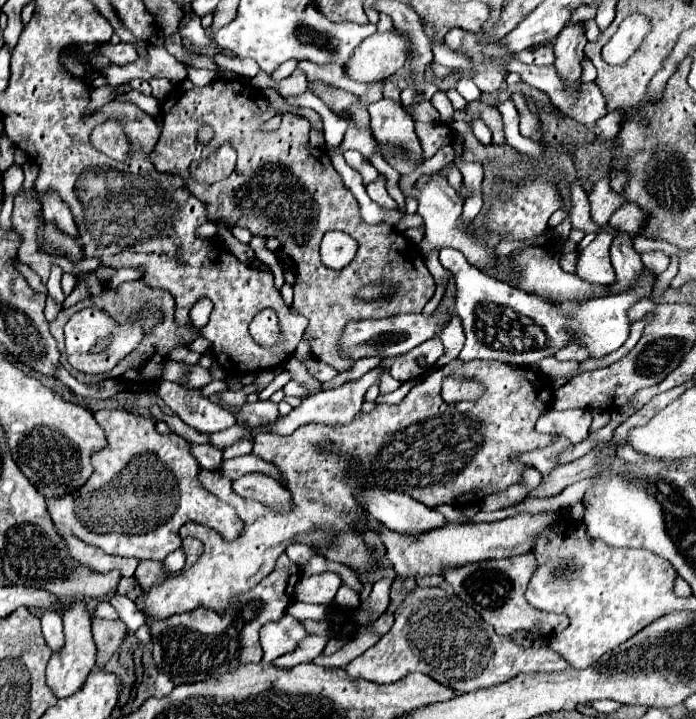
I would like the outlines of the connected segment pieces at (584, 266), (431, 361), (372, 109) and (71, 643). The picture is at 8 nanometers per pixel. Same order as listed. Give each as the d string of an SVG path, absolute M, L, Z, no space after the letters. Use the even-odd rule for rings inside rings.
M602 232L580 252L576 260L576 274L582 280L592 284L602 284L602 286L608 286L614 282L610 244L612 244L612 236Z
M430 338L430 340L422 342L418 348L394 358L388 372L392 378L396 378L400 382L408 382L408 380L420 378L428 368L432 368L436 364L436 360L442 354L444 354L444 346L442 346L440 338Z
M378 100L368 104L368 112L370 112L370 128L374 138L378 140L378 146L382 148L388 164L392 164L392 168L396 168L400 174L412 174L414 168L418 168L426 158L422 156L422 146L420 140L414 132L414 122L412 118L392 100ZM398 150L398 152L396 152Z
M74 600L74 602L66 604L64 610L62 610L66 642L64 642L62 650L52 654L52 658L48 660L48 668L46 668L46 684L52 688L52 692L58 698L68 698L76 690L80 690L86 676L88 676L88 672L94 668L96 644L94 644L92 632L90 632L90 618L92 616L90 616L90 612L88 612L88 608L86 608L86 604L82 600Z

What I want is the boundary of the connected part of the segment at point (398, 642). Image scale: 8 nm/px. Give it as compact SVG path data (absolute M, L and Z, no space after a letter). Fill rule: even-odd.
M416 588L398 606L394 618L396 618L396 622L394 622L392 630L386 636L382 636L380 644L374 644L364 654L360 654L352 664L344 666L344 670L352 678L364 678L364 680L378 682L378 684L390 684L410 672L422 672L422 674L432 676L436 682L454 688L458 694L466 694L466 692L474 692L480 688L498 686L518 674L562 672L568 668L566 660L562 660L562 656L558 656L558 652L548 648L548 644L520 648L508 636L496 634L494 628L490 624L486 624L478 616L478 612L474 612L474 608L464 604L458 596L446 594L442 588Z

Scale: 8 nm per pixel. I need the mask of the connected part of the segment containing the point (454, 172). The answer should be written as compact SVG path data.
M453 162L448 163L445 168L448 170L447 179L448 182L458 190L462 184L463 177L457 167L454 166Z

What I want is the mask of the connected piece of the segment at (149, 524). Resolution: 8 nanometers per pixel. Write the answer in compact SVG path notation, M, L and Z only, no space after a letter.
M98 410L94 418L106 432L106 448L96 452L92 458L92 476L76 494L66 494L58 498L48 498L50 516L56 526L66 526L78 540L100 548L104 554L132 556L138 560L164 560L170 552L180 548L178 530L186 522L204 524L222 534L224 540L234 540L242 532L242 520L236 510L220 502L214 494L204 490L198 482L200 464L190 454L188 442L176 434L158 434L156 424L150 418L130 414L126 410Z

